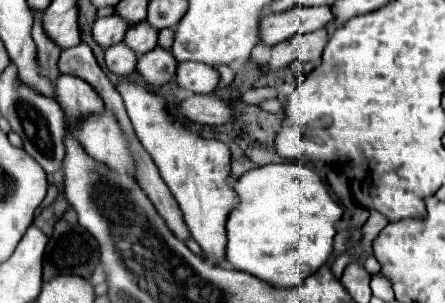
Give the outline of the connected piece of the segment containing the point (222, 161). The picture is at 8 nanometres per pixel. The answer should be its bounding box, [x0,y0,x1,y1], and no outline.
[115,82,237,264]

